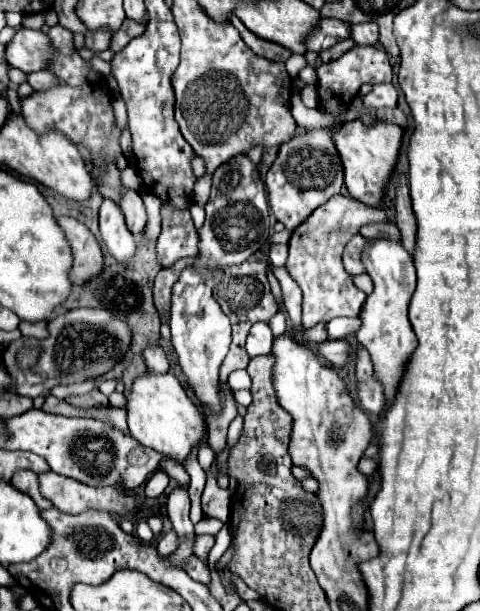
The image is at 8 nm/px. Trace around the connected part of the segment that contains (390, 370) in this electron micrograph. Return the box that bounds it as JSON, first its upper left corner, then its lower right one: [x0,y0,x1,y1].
[356,239,418,417]

